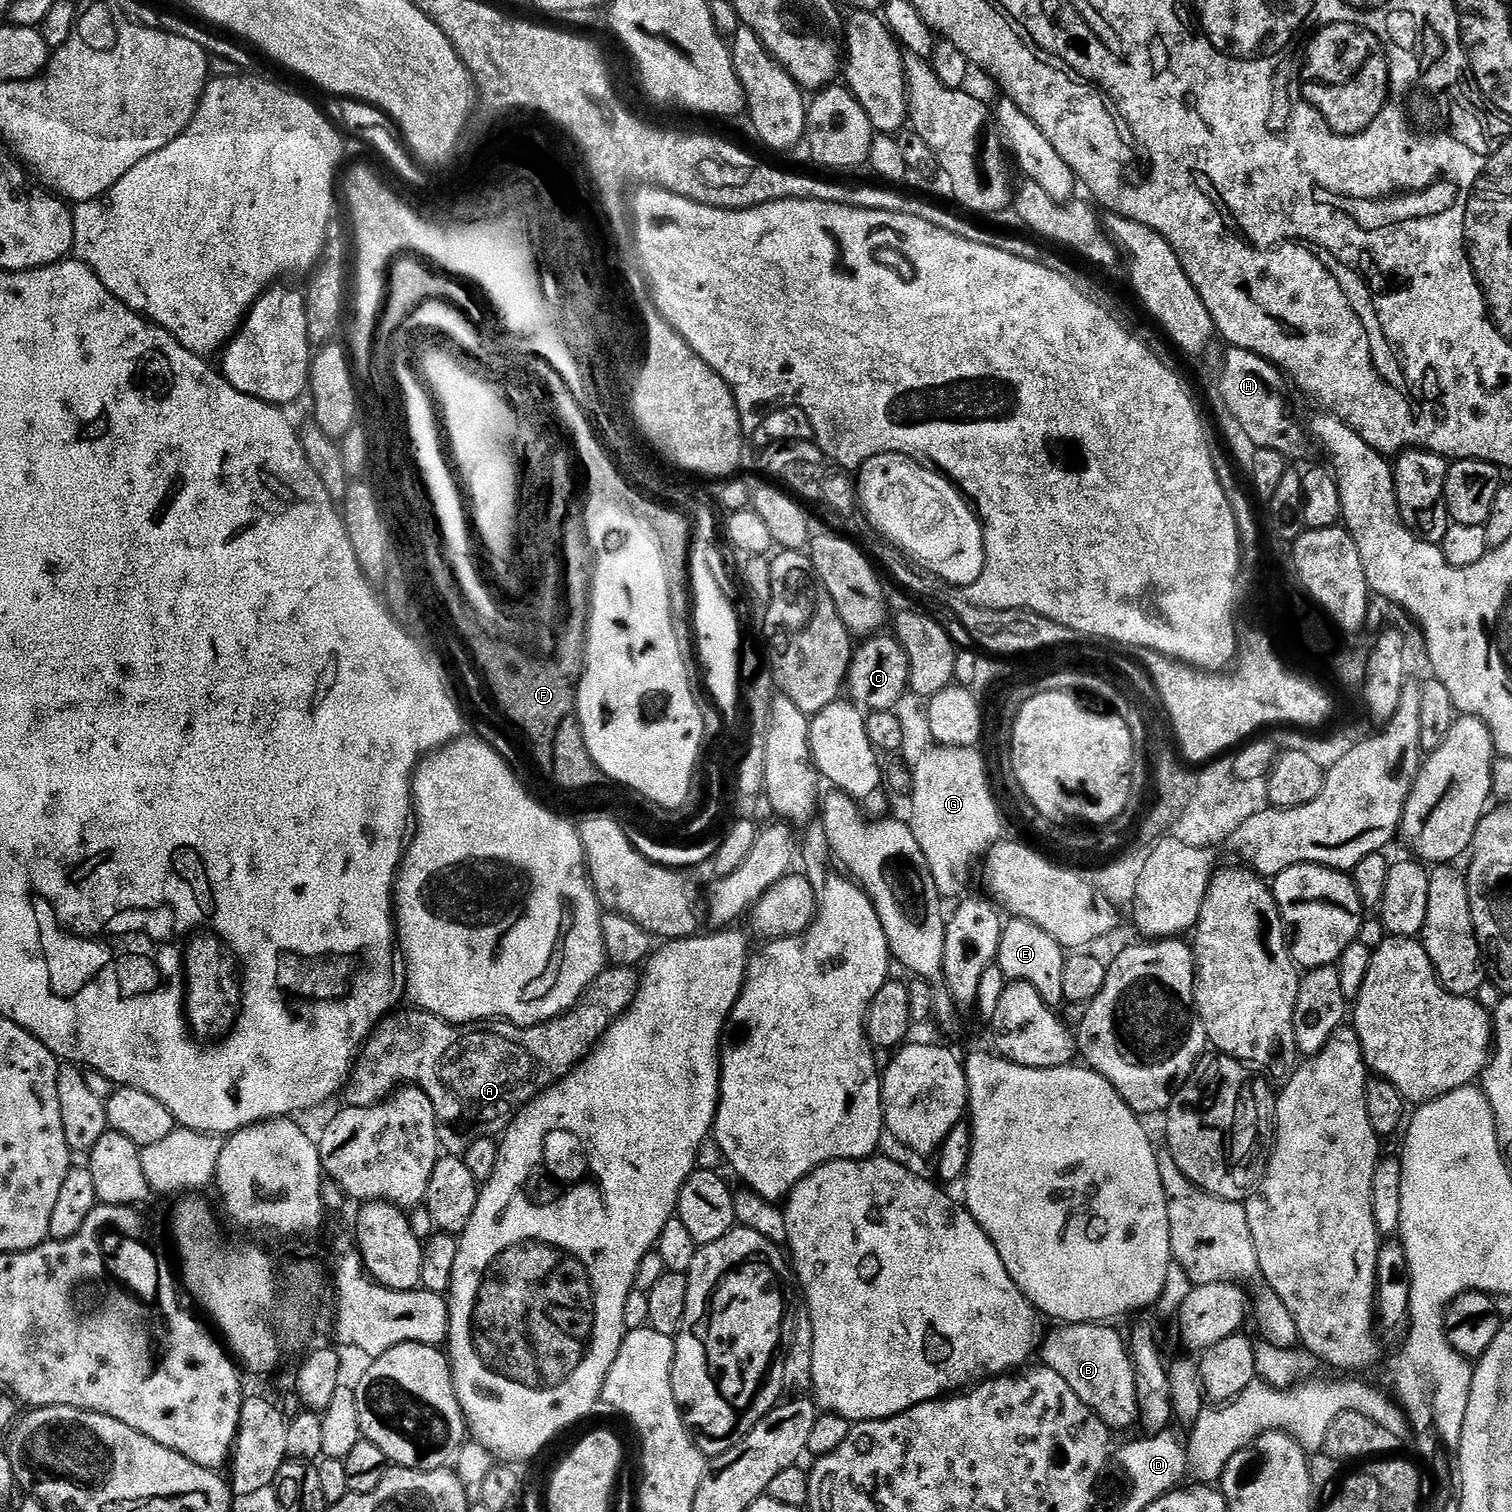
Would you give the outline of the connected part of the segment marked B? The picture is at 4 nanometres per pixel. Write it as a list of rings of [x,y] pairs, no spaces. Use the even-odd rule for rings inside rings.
[[[1104,1322],[1098,1324],[1064,1324],[1053,1328],[1056,1329],[1053,1332],[1051,1329],[1042,1342],[1042,1352],[1044,1348],[1043,1363],[1058,1374],[1062,1374],[1062,1378],[1066,1378],[1070,1390],[1074,1390],[1074,1394],[1078,1394],[1078,1398],[1082,1398],[1082,1402],[1086,1402],[1086,1406],[1093,1408],[1098,1414],[1098,1418],[1104,1420],[1104,1425],[1109,1430],[1128,1428],[1132,1423],[1136,1424],[1139,1408],[1135,1398],[1134,1366],[1131,1364],[1129,1345],[1126,1343],[1125,1337],[1120,1337],[1112,1329],[1112,1326]]]

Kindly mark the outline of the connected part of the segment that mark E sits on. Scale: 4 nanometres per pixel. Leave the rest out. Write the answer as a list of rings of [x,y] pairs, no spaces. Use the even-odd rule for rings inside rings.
[[[1012,918],[1004,925],[1004,933],[998,946],[996,964],[1002,970],[1002,974],[1009,980],[1021,980],[1034,990],[1050,1007],[1059,1009],[1065,1003],[1062,994],[1062,966],[1066,952],[1059,942],[1050,938],[1046,930],[1042,930],[1034,922]],[[1061,1004],[1061,1005],[1060,1005]]]

